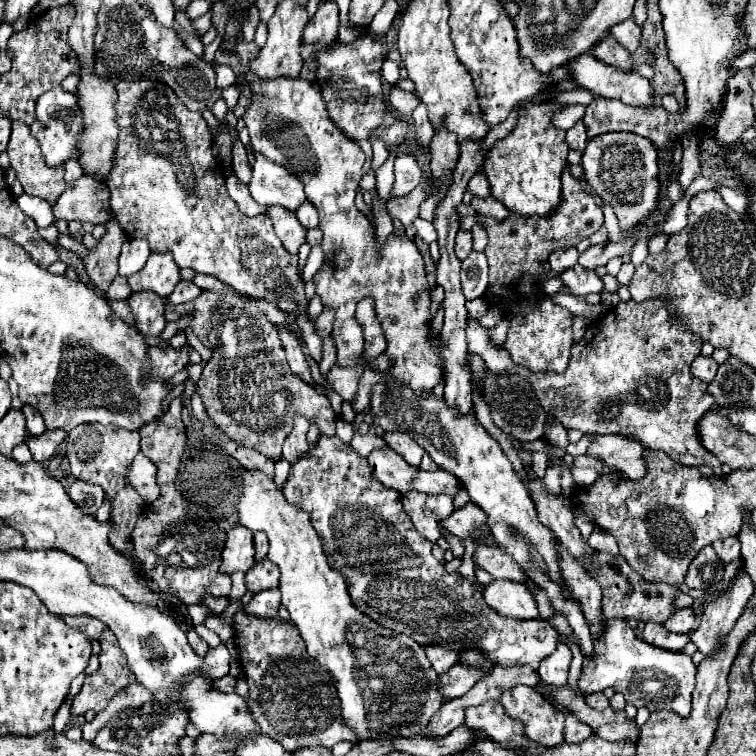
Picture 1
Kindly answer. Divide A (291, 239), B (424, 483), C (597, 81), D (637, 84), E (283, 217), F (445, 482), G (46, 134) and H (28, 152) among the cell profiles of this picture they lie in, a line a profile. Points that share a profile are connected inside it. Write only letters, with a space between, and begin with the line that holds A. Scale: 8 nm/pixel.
A E
B F
C D
G
H

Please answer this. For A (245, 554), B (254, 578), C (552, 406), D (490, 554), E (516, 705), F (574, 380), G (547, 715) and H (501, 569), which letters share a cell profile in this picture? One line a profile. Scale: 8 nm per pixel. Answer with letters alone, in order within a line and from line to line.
A
B
C F
D H
E G

